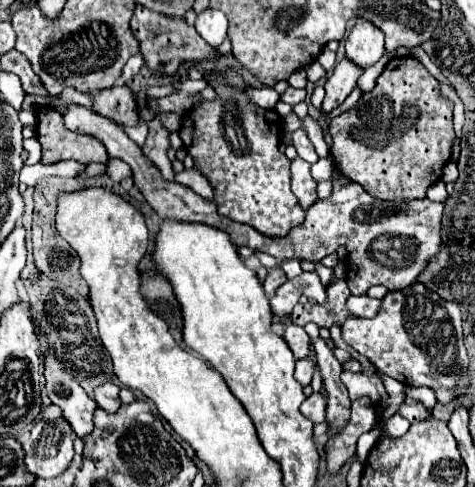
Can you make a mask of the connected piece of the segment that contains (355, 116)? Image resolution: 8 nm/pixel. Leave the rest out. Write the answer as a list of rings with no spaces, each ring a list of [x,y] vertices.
[[[393,57],[379,75],[373,91],[363,93],[351,111],[337,115],[331,121],[331,155],[335,171],[359,183],[369,195],[403,205],[411,199],[423,199],[425,191],[441,179],[443,167],[451,157],[453,103],[439,93],[437,79],[413,57]]]

